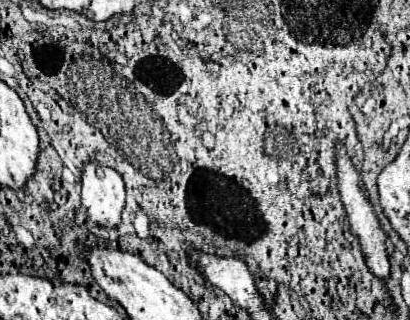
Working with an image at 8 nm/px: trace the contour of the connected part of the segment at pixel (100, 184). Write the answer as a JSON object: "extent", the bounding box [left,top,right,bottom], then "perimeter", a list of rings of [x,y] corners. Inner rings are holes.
{"extent":[82,161,124,227],"perimeter":[[[96,161],[82,165],[82,205],[92,223],[116,227],[120,223],[124,199],[124,181],[116,169]]]}

